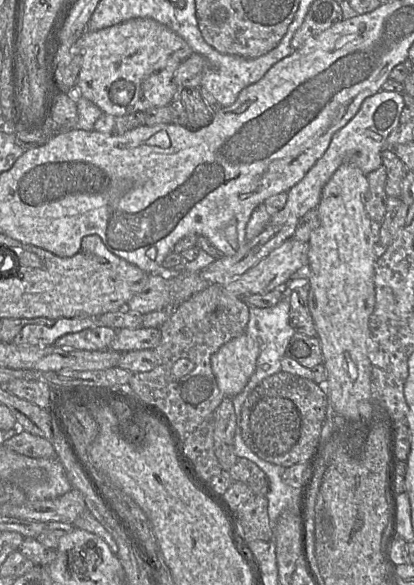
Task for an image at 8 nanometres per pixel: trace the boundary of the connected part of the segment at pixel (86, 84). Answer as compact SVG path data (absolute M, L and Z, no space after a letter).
M135 18L97 31L86 31L77 39L81 68L76 90L105 114L114 117L146 112L168 106L178 95L179 88L173 80L174 72L193 51L187 42L167 26L150 18Z

